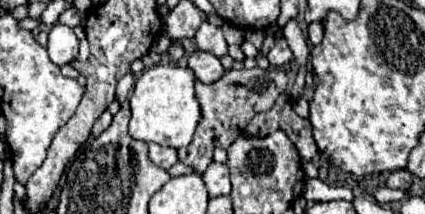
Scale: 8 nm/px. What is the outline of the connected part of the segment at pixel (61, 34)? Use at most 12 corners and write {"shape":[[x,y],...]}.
{"shape":[[55,24],[47,52],[53,64],[77,58],[79,38],[73,28]]}

